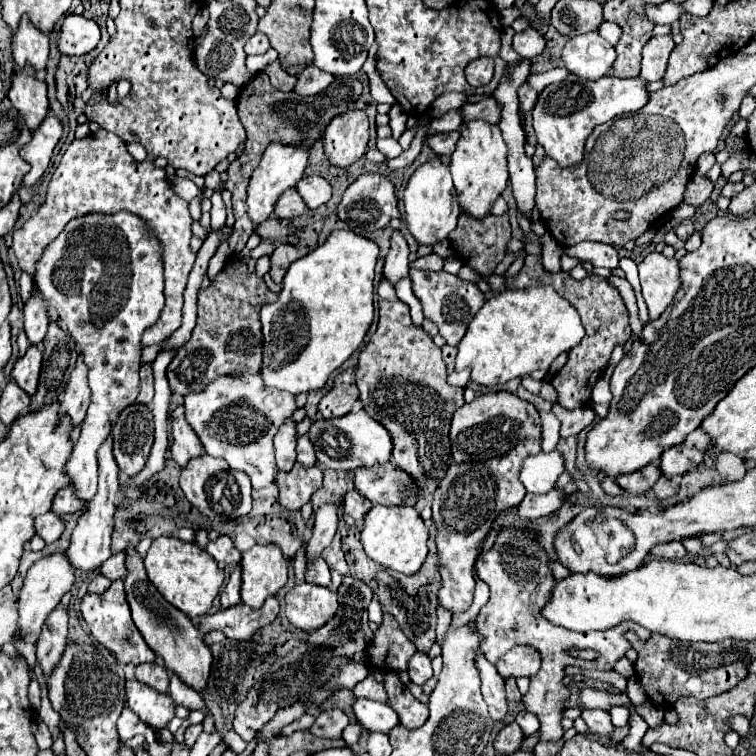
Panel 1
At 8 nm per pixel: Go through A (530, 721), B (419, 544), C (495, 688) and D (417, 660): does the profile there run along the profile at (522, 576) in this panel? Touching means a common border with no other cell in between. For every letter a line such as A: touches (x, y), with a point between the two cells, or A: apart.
A: touches (534, 714)
B: apart
C: touches (487, 658)
D: apart

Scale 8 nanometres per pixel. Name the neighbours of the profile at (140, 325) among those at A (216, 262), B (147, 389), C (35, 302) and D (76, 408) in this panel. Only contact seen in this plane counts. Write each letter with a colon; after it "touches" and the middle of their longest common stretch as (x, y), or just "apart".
A: apart
B: touches (139, 385)
C: touches (39, 293)
D: touches (87, 385)

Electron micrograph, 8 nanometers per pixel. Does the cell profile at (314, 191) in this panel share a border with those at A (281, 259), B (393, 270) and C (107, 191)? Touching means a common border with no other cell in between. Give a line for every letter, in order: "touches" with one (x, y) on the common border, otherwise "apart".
A: apart
B: apart
C: apart

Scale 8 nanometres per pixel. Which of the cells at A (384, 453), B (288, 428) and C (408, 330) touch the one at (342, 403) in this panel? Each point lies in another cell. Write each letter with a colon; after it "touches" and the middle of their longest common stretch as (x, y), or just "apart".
A: touches (334, 417)
B: apart
C: touches (357, 387)

